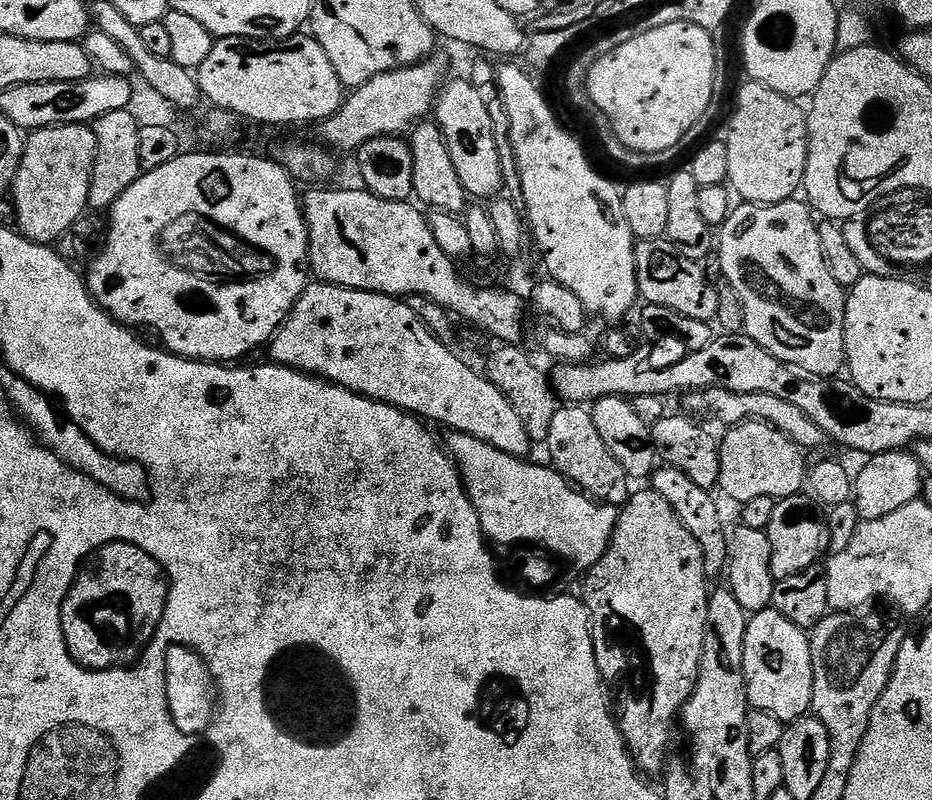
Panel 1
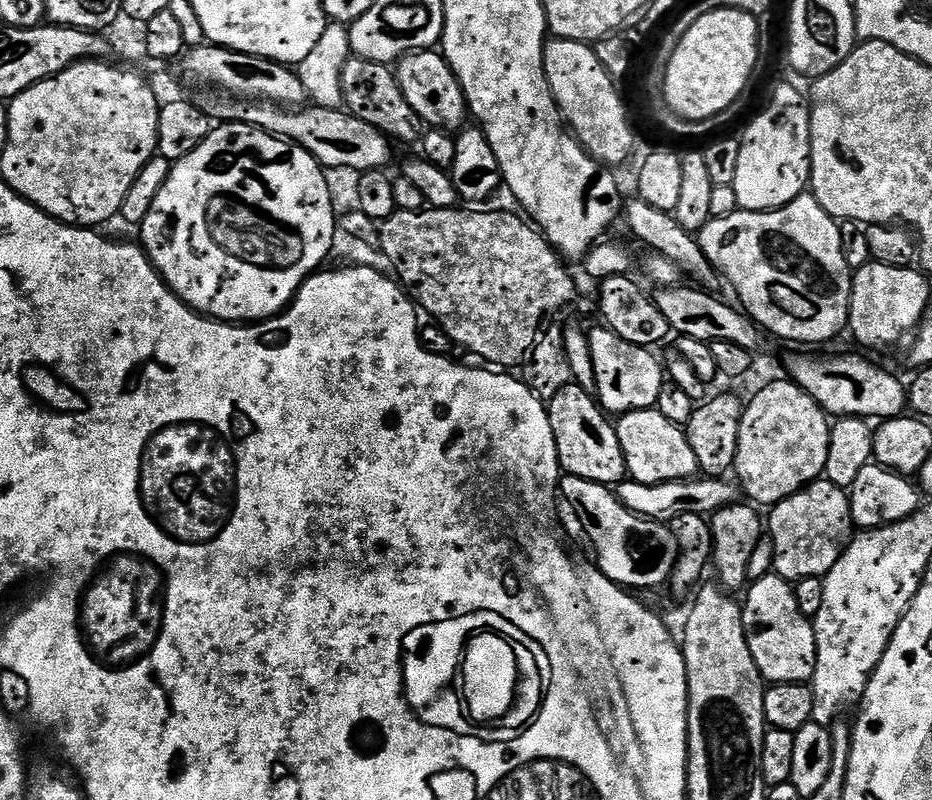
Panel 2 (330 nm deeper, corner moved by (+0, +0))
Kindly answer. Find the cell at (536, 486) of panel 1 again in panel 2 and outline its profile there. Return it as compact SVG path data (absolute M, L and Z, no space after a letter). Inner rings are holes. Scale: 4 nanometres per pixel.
M625 478L615 485L614 491L622 506L632 511L633 514L643 516L648 520L671 522L682 514L698 514L707 517L728 504L737 503L737 485L727 484L728 482L724 478L693 478L671 480L665 484L643 484L637 480Z

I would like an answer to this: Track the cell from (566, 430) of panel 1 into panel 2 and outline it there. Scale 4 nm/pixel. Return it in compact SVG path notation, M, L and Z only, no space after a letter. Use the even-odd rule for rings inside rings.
M573 382L558 390L558 394L547 401L546 407L550 430L554 430L554 442L558 446L560 467L567 475L605 486L615 486L625 479L628 467L618 442L618 434L613 421L600 407L595 395L587 393Z

